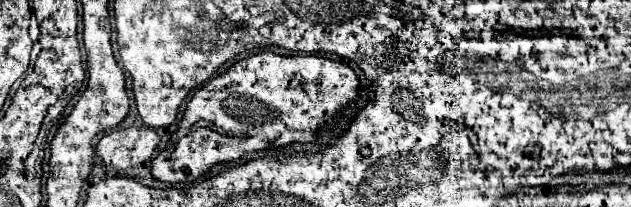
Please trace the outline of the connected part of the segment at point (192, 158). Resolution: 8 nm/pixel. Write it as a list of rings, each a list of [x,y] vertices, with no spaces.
[[[268,49],[234,63],[226,73],[214,75],[204,83],[186,105],[186,111],[174,131],[174,145],[160,151],[150,161],[150,173],[164,183],[184,183],[198,179],[208,167],[244,157],[246,153],[284,147],[290,143],[308,143],[324,121],[332,121],[338,111],[358,95],[358,77],[342,61],[322,55],[278,55]]]

